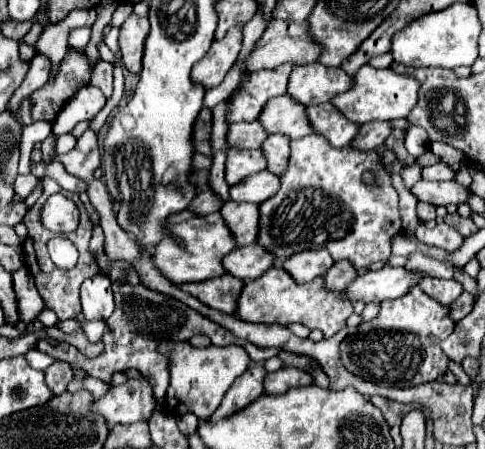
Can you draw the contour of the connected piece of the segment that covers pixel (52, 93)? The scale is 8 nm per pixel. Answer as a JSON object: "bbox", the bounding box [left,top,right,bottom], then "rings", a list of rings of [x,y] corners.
{"bbox":[33,49,93,123],"rings":[[[71,49],[67,51],[65,59],[59,63],[57,75],[33,93],[33,123],[35,121],[49,121],[53,123],[61,107],[75,95],[81,87],[89,85],[93,65],[85,51]]]}

